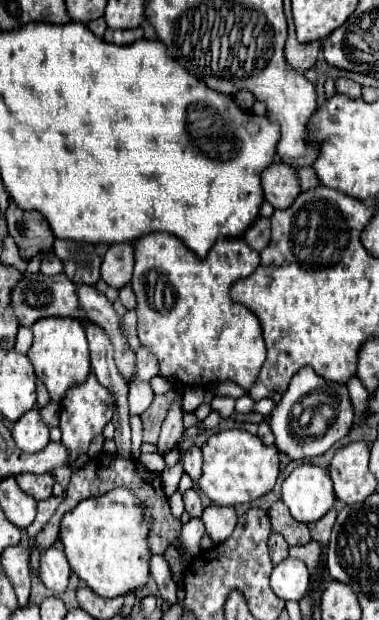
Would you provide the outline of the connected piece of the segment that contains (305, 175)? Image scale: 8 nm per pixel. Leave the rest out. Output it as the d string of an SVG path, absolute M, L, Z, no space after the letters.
M302 167L302 169L298 169L296 173L298 173L298 179L300 179L300 187L302 187L302 189L312 189L312 187L316 187L316 185L320 183L320 181L316 179L312 167Z

